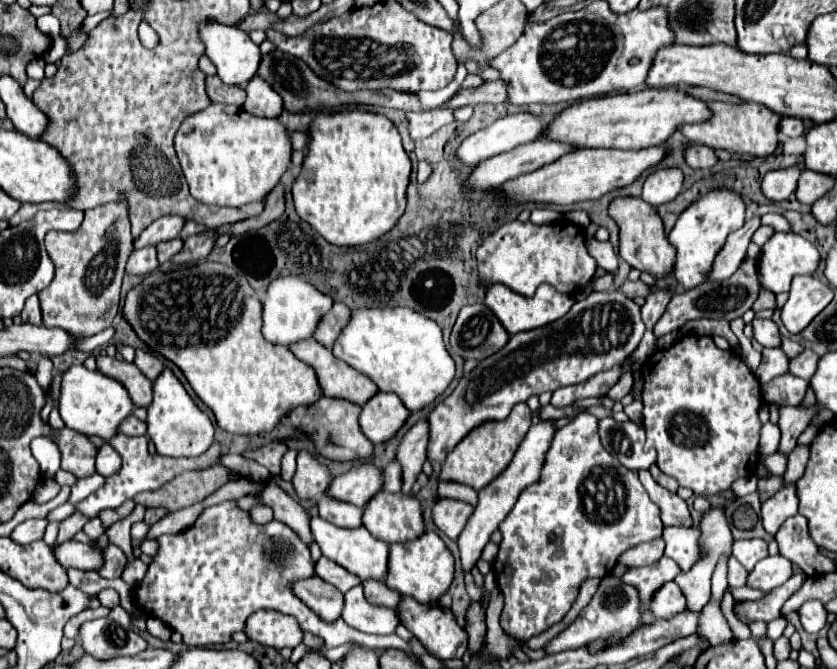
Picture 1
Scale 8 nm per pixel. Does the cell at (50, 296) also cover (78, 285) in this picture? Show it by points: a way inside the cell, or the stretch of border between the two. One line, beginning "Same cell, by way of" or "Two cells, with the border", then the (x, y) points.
Same cell, by way of (61, 286)

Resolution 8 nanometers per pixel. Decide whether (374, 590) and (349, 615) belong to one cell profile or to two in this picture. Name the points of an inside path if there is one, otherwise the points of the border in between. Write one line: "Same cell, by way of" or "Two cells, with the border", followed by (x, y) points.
Two cells, with the border (362, 584), (365, 597), (369, 603), (389, 607), (398, 613)

